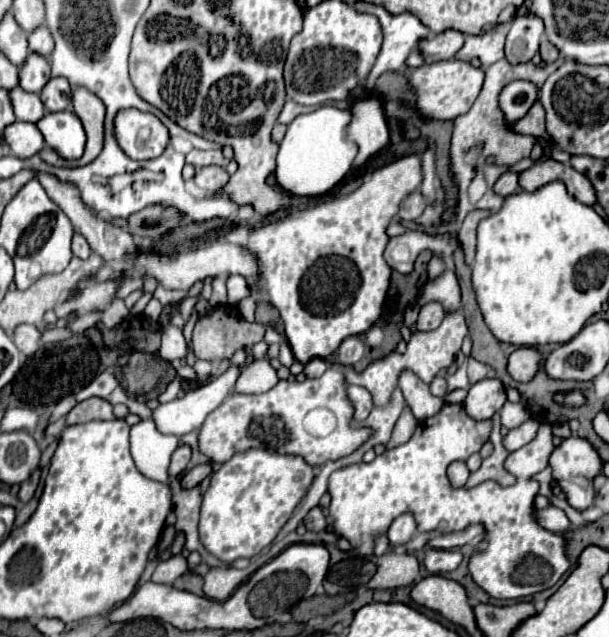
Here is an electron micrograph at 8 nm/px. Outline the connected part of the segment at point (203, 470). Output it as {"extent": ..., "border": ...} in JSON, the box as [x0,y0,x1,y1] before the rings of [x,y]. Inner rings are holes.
{"extent":[181,464,213,488],"border":[[[201,464],[201,466],[195,466],[193,470],[185,472],[183,478],[181,478],[181,486],[183,488],[193,488],[197,486],[205,476],[209,476],[213,470],[211,470],[211,464]]]}

